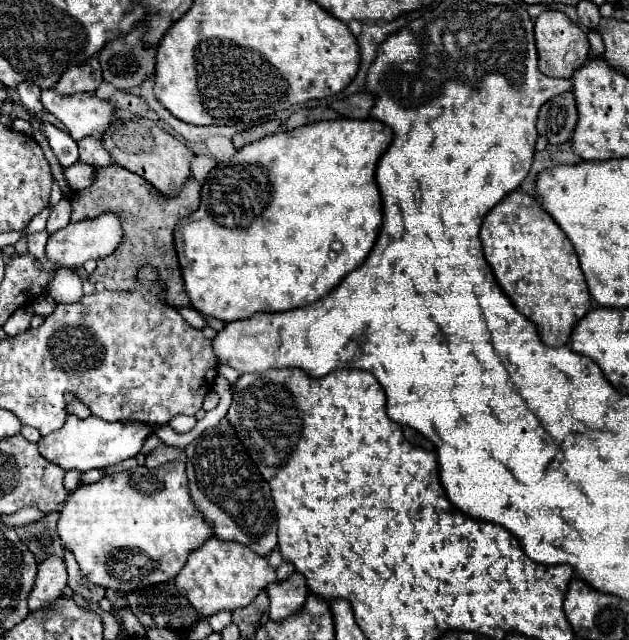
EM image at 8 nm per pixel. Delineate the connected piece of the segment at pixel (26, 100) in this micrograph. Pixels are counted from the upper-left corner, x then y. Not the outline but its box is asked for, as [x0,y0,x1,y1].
[17,83,43,119]

